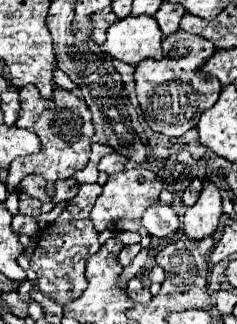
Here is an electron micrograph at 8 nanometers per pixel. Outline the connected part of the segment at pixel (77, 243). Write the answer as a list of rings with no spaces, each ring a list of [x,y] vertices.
[[[97,183],[81,185],[77,197],[73,197],[69,205],[61,211],[61,215],[37,235],[37,247],[31,255],[31,269],[39,275],[41,293],[57,299],[61,305],[81,297],[83,291],[87,289],[85,263],[89,255],[97,253],[101,247],[97,239],[97,231],[93,229],[93,223],[89,218],[99,193],[101,193],[101,187]]]

